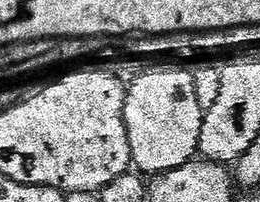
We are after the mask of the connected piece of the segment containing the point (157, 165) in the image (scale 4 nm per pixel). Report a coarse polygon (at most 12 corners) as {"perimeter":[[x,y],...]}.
{"perimeter":[[189,69],[150,70],[124,104],[131,163],[153,176],[198,154]]}

